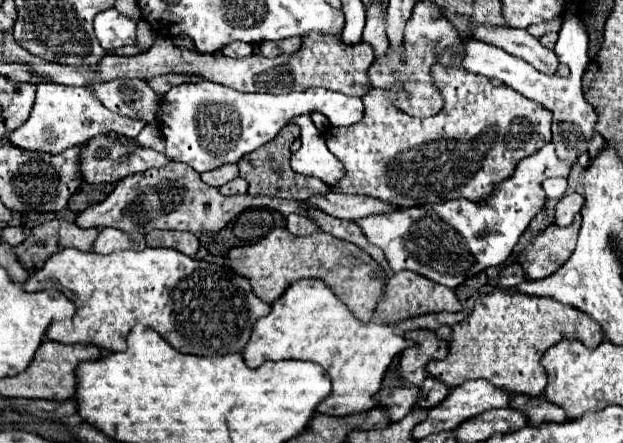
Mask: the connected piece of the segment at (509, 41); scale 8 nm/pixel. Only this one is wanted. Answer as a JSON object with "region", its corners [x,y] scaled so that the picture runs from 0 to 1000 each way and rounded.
{"region":[[[759,56],[756,84],[785,102],[807,111],[811,120],[833,129],[856,147],[862,160],[875,169],[891,169],[897,138],[884,111],[868,106],[868,97],[849,79],[843,65],[820,65],[820,61],[782,61],[782,56]]]}

